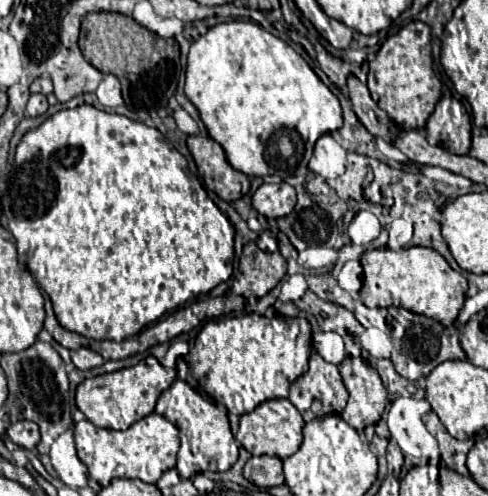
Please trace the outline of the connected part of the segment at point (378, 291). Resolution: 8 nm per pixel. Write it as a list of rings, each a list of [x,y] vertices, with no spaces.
[[[413,246],[401,250],[367,250],[361,256],[363,266],[363,286],[361,286],[361,302],[367,308],[389,308],[401,306],[409,312],[429,316],[443,326],[451,326],[457,320],[457,314],[463,308],[467,294],[467,280],[461,272],[455,272],[433,248]]]

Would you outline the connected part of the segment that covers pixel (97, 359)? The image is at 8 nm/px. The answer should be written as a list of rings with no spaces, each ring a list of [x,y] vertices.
[[[79,348],[71,352],[71,360],[79,370],[91,370],[95,366],[101,366],[105,360],[101,358],[101,354],[89,350],[89,348]]]

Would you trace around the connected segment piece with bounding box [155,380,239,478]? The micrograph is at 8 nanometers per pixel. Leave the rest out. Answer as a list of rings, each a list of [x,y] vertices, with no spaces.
[[[175,380],[157,400],[155,412],[175,424],[181,432],[181,448],[177,452],[177,472],[181,478],[191,478],[195,472],[227,472],[237,462],[239,446],[231,434],[227,410],[205,402],[187,382]]]

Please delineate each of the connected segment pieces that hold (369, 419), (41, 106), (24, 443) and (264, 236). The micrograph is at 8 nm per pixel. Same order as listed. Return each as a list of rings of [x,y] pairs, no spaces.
[[[345,358],[339,372],[349,392],[349,402],[341,416],[357,432],[363,432],[365,426],[379,422],[387,404],[387,390],[377,370],[361,358]]]
[[[31,94],[31,100],[27,104],[27,116],[37,118],[39,114],[47,112],[47,98],[43,94]]]
[[[19,420],[7,428],[7,436],[21,448],[33,450],[39,444],[39,426],[29,420]]]
[[[264,231],[257,240],[257,246],[267,252],[278,251],[278,240],[276,236],[270,231]]]

